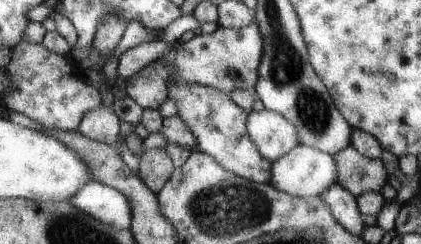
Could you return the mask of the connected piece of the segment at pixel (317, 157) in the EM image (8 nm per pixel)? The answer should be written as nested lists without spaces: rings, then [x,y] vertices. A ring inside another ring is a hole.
[[[297,144],[272,162],[271,184],[277,190],[294,197],[317,197],[329,185],[337,184],[336,163],[332,155],[313,147]]]

